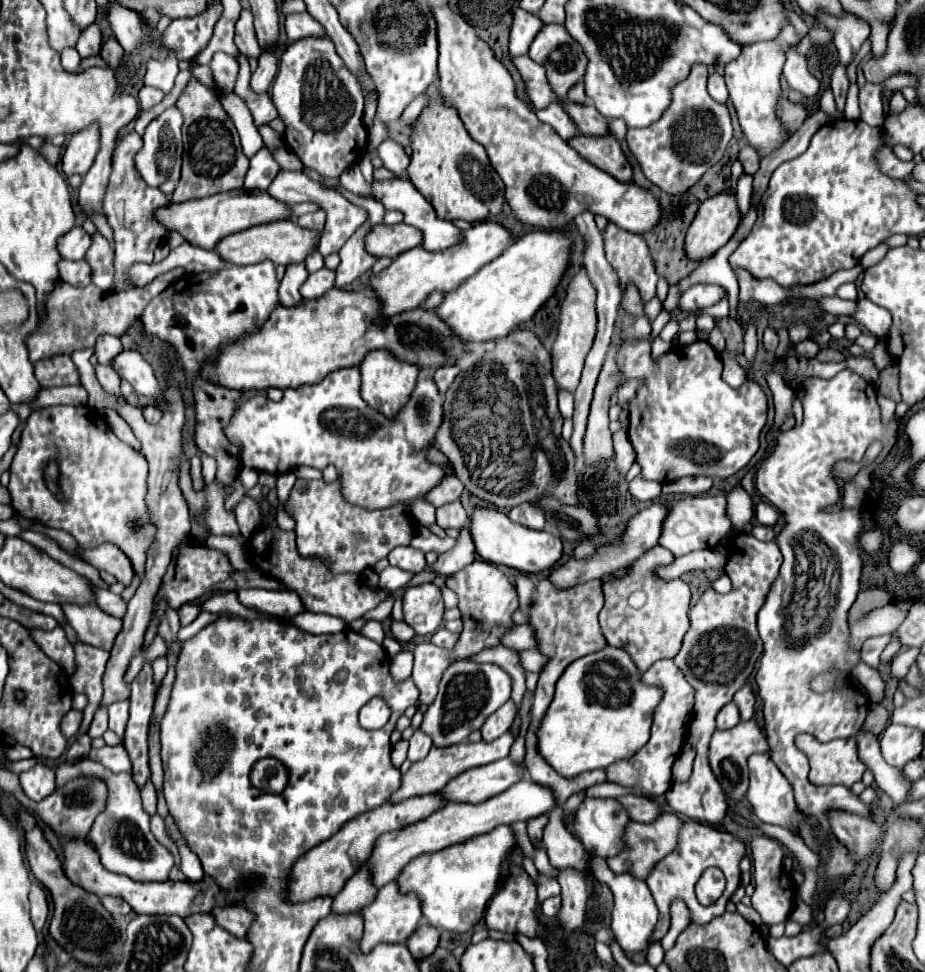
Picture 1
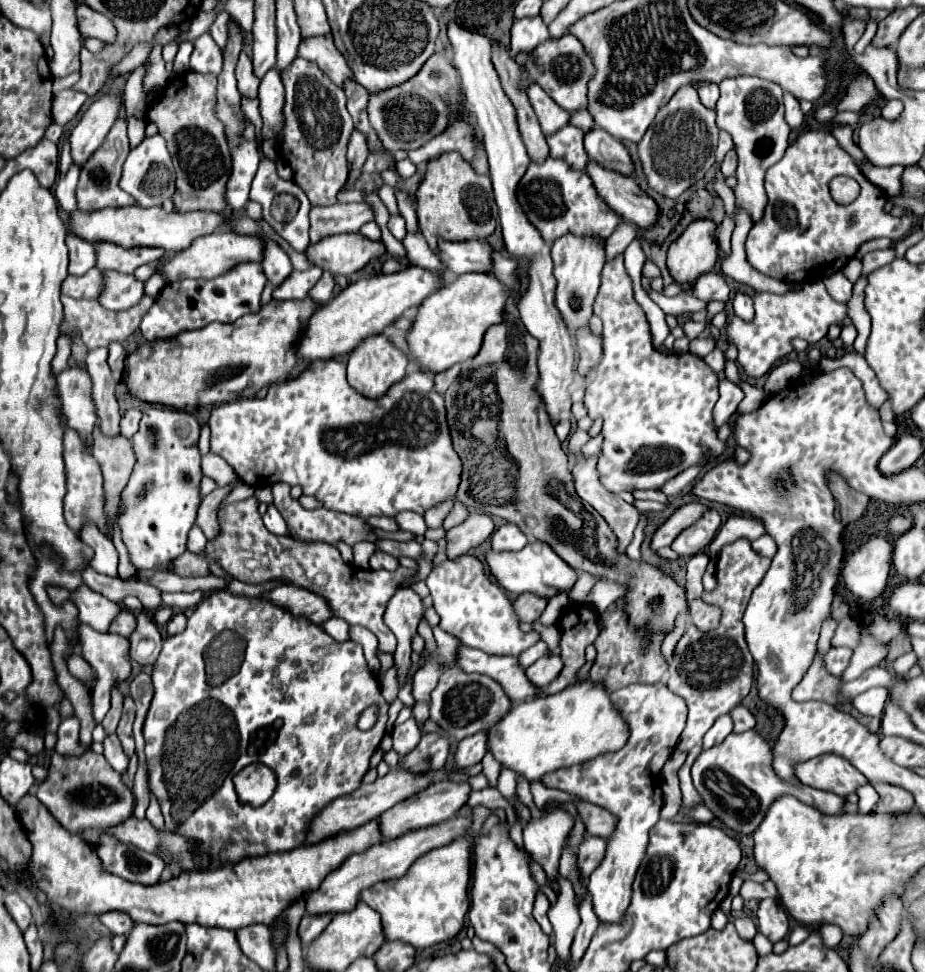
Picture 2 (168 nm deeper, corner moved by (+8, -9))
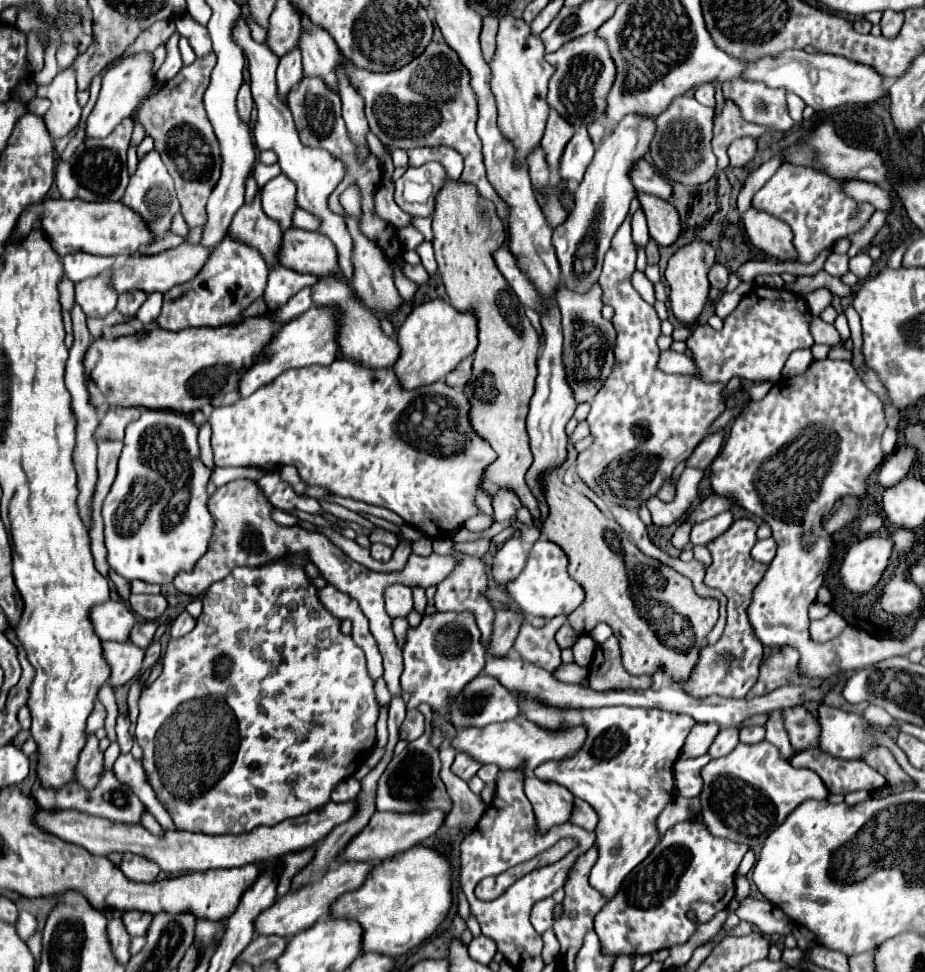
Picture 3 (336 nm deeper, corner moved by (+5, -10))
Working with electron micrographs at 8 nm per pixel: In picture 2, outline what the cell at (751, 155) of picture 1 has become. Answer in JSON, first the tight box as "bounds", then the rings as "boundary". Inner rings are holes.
{"bounds":[722,150,738,176],"boundary":[[[728,150],[724,162],[722,162],[722,174],[724,176],[736,176],[736,166],[738,166],[738,158],[736,158],[736,150]]]}

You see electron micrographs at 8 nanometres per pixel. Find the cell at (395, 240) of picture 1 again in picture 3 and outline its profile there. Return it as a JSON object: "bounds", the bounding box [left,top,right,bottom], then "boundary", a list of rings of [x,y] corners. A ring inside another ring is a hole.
{"bounds":[277,229,335,277],"boundary":[[[287,229],[277,257],[283,267],[299,273],[313,273],[317,277],[335,273],[335,247],[317,231]]]}

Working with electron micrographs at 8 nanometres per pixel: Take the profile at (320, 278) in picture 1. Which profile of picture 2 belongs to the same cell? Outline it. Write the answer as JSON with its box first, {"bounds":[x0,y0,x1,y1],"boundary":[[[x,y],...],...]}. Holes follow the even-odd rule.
{"bounds":[274,266,322,300],"boundary":[[[312,266],[310,270],[304,270],[304,272],[294,270],[292,276],[280,288],[274,288],[274,298],[276,300],[304,300],[308,298],[308,292],[320,280],[320,276],[322,276],[322,268],[318,266]]]}

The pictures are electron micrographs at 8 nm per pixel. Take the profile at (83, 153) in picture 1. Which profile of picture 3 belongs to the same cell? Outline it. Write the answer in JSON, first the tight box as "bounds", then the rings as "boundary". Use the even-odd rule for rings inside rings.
{"bounds":[87,51,157,137],"boundary":[[[141,51],[141,53],[135,53],[123,59],[119,65],[107,71],[107,75],[103,77],[99,99],[87,119],[87,137],[107,137],[107,133],[111,133],[115,125],[119,125],[123,119],[127,119],[137,109],[137,105],[149,95],[149,91],[157,83],[153,75],[153,65],[155,65],[153,53]]]}

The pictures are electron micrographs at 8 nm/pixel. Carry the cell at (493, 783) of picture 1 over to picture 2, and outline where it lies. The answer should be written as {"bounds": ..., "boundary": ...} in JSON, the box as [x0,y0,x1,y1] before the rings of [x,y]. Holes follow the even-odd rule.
{"bounds":[380,780,472,840],"boundary":[[[442,780],[440,784],[432,784],[432,788],[426,788],[424,792],[396,804],[396,808],[390,808],[388,812],[384,812],[384,816],[380,816],[384,840],[392,840],[408,830],[414,830],[414,828],[424,828],[424,826],[432,826],[432,824],[440,824],[444,820],[450,820],[452,816],[456,816],[456,812],[462,806],[466,806],[470,792],[472,792],[472,788],[468,782]]]}

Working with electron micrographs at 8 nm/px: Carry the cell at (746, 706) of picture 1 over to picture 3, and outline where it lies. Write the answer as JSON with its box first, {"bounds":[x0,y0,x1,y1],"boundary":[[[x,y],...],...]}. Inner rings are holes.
{"bounds":[741,727,765,745],"boundary":[[[745,727],[741,731],[741,743],[755,745],[755,743],[761,743],[763,739],[765,739],[765,729],[763,727]]]}

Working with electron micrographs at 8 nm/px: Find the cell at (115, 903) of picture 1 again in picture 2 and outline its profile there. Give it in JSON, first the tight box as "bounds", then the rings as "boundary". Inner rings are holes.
{"bounds":[100,912,134,934],"boundary":[[[104,912],[100,914],[100,922],[112,932],[112,934],[128,934],[134,920],[126,912]]]}

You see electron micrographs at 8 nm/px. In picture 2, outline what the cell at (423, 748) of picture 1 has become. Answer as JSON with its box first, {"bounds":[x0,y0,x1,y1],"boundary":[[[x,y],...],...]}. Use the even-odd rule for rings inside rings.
{"bounds":[392,718,422,758],"boundary":[[[408,718],[404,724],[394,726],[394,730],[392,730],[394,750],[396,750],[402,758],[416,748],[416,744],[420,742],[420,738],[422,738],[422,734],[420,734],[418,724],[416,724],[414,718]]]}

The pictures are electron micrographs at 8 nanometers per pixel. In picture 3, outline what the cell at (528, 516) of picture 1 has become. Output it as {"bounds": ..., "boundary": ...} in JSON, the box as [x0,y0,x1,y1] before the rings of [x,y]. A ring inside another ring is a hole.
{"bounds":[491,537,525,587],"boundary":[[[511,537],[507,539],[495,553],[495,559],[493,559],[493,565],[491,565],[491,575],[493,575],[493,581],[499,585],[499,587],[505,587],[509,581],[513,581],[521,569],[525,567],[525,549],[523,549],[523,543],[519,537]]]}

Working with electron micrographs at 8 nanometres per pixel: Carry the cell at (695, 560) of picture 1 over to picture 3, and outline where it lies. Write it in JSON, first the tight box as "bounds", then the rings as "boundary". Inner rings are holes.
{"bounds":[507,539,583,619],"boundary":[[[539,539],[529,553],[525,569],[519,573],[517,581],[511,581],[511,585],[507,585],[507,591],[511,593],[515,603],[521,607],[521,611],[527,615],[543,617],[543,619],[569,615],[575,607],[581,605],[583,589],[579,589],[579,583],[569,577],[567,565],[569,565],[567,555],[557,543]]]}

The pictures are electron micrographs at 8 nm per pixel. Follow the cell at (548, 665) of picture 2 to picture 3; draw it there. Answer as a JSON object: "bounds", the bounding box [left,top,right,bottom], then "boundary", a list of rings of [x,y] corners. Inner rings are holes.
{"bounds":[555,663,587,683],"boundary":[[[563,663],[555,671],[555,677],[559,677],[559,681],[565,681],[565,683],[583,683],[587,679],[587,667],[579,667],[577,663],[571,663],[571,665]]]}

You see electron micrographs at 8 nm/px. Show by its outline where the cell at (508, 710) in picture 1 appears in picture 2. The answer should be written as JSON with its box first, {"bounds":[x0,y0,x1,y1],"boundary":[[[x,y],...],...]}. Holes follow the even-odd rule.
{"bounds":[454,732,488,768],"boundary":[[[478,732],[476,736],[470,736],[468,740],[458,742],[454,764],[458,768],[472,766],[482,760],[482,756],[486,754],[486,748],[488,748],[488,732]]]}

